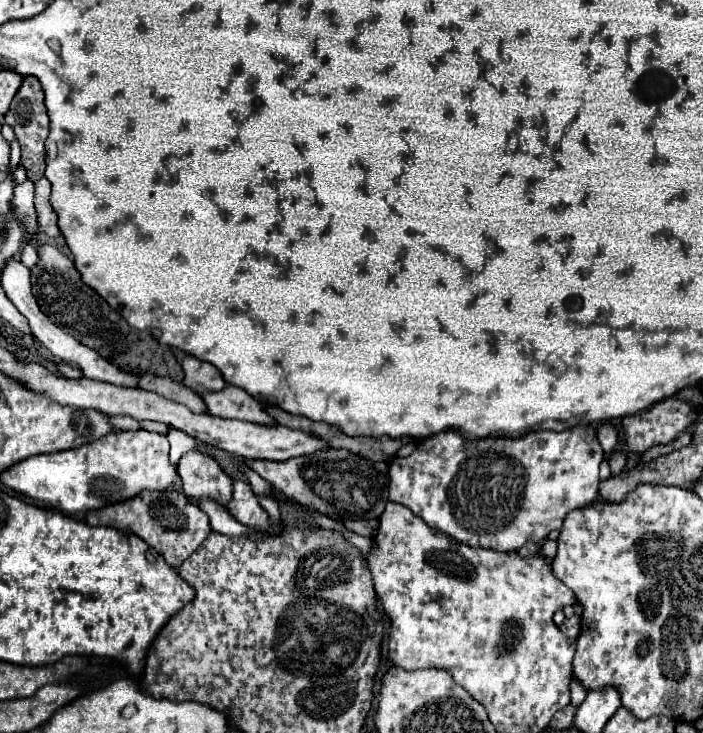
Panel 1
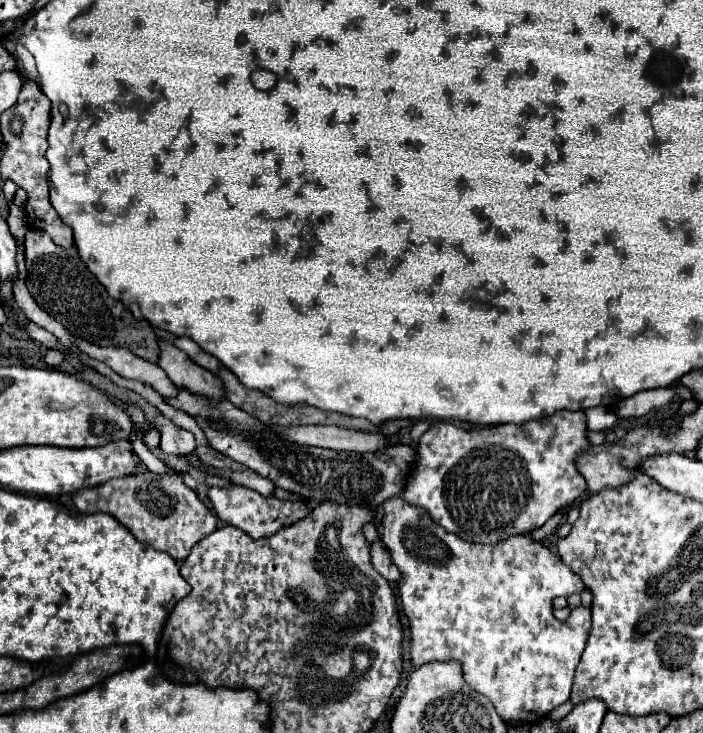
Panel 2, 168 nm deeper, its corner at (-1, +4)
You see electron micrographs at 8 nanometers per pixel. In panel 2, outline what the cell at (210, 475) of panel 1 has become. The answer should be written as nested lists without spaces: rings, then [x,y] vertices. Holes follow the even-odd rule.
[[[155,414],[153,424],[155,424],[155,430],[161,436],[159,446],[161,446],[163,452],[167,452],[167,454],[173,454],[173,452],[191,454],[195,450],[195,438],[193,438],[193,434],[187,432],[187,430],[183,430],[181,426],[173,424],[163,414]]]

